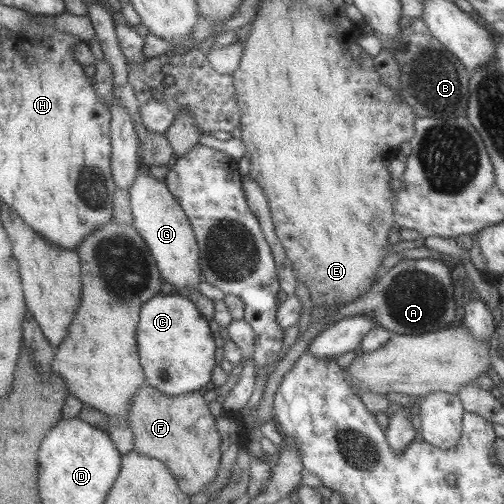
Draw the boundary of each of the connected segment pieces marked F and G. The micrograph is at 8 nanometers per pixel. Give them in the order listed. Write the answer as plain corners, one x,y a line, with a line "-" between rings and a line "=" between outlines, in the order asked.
146,381
141,383
139,389
129,399
127,425
131,428
134,436
133,451
165,463
177,481
178,488
189,496
201,493
207,484
215,480
217,471
219,471
219,463
221,463
221,438
217,434
215,417
209,413
207,403
203,399
203,391
191,391
182,395
169,396
149,386
=
139,169
128,190
132,226
146,243
163,282
173,285
181,296
187,297
188,288
195,288
203,281
199,271
198,245
177,199
167,185
153,177
148,169

